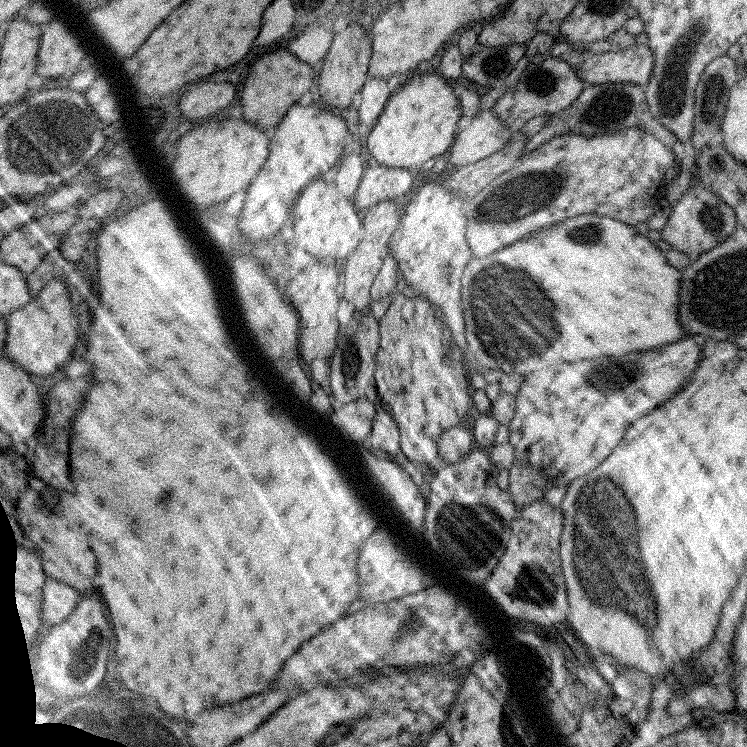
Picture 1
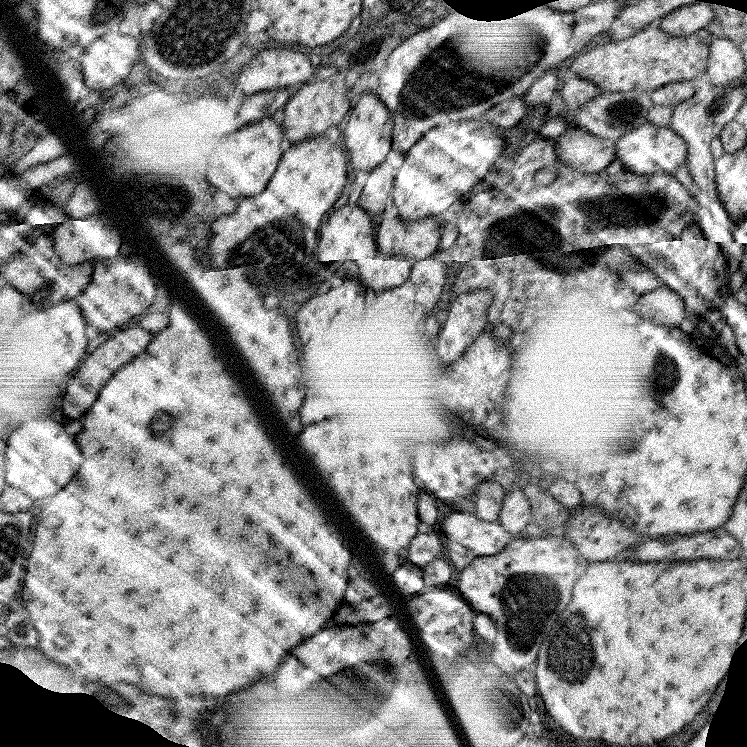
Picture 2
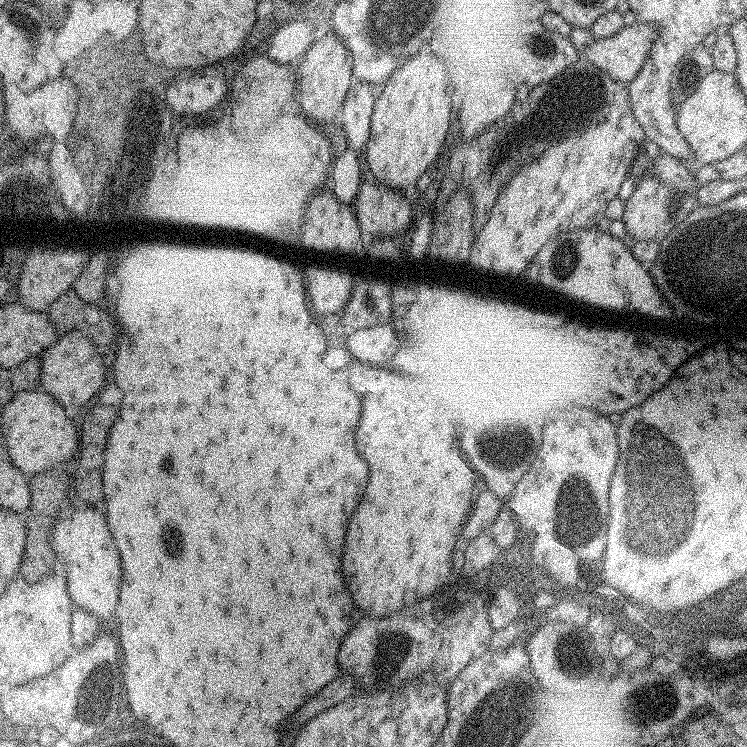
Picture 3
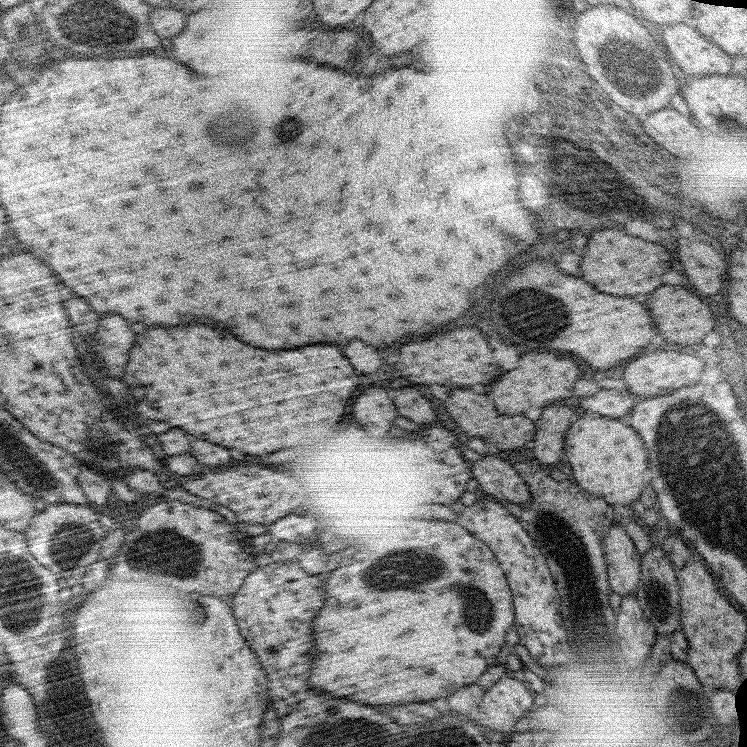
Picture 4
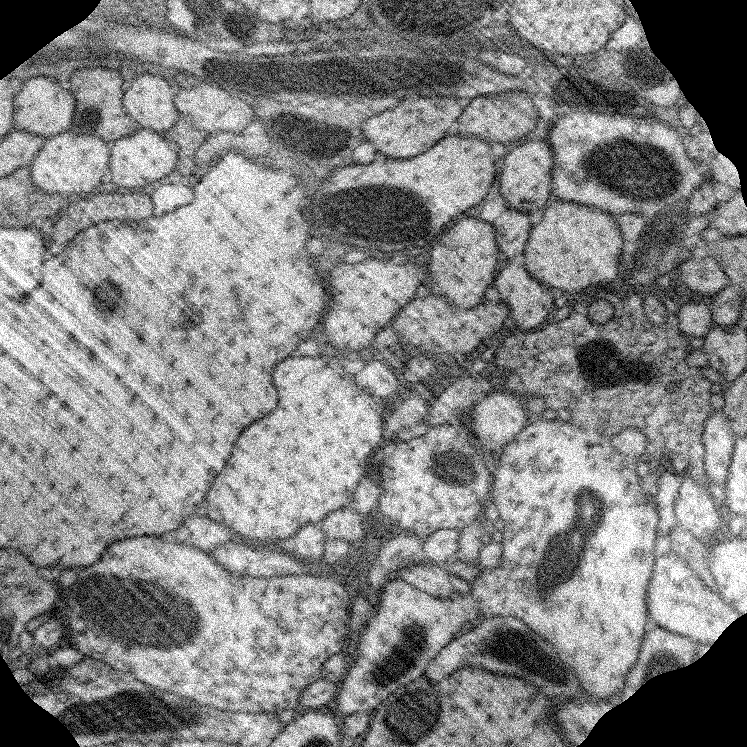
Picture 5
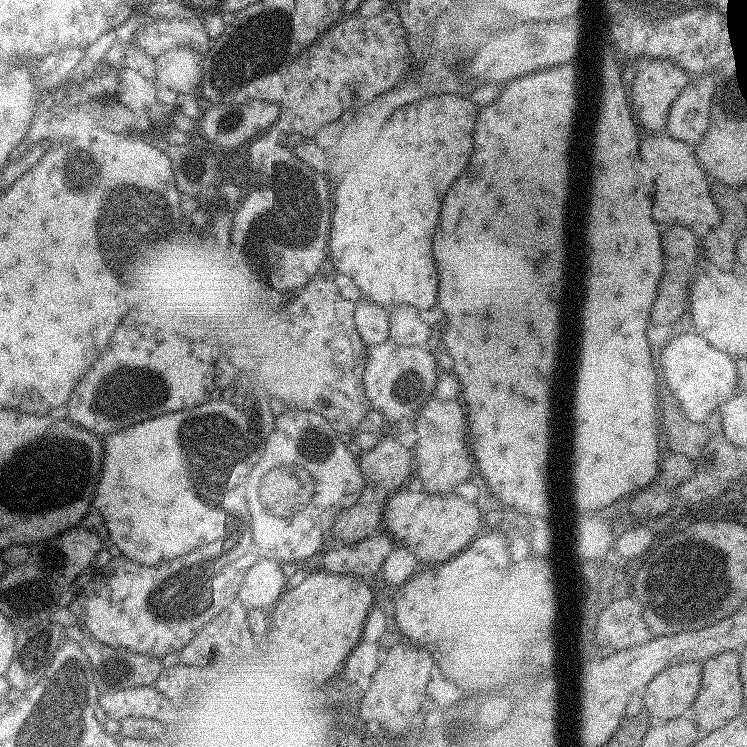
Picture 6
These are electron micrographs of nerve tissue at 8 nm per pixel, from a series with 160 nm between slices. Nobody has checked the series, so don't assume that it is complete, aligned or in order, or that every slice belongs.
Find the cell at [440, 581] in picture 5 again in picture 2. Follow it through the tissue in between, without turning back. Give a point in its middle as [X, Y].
[471, 537]

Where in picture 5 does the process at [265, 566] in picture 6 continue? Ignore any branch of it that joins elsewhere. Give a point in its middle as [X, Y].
[695, 319]

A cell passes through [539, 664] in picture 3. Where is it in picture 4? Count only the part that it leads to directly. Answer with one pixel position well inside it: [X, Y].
[65, 539]

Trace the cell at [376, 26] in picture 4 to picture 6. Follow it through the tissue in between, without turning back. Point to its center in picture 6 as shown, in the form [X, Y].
[699, 375]

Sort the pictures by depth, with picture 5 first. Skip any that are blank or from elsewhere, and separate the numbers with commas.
5, 2, 4, 3, 1, 6

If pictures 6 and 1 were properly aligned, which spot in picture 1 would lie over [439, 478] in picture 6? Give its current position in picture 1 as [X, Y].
[321, 264]

